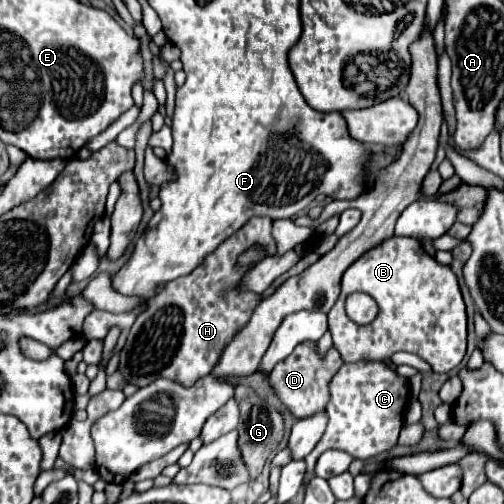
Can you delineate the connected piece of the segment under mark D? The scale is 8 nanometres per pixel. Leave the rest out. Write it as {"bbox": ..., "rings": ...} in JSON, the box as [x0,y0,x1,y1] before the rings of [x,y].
{"bbox":[270,341,342,419],"rings":[[[304,341],[294,347],[294,351],[280,361],[270,373],[270,387],[282,401],[282,405],[296,417],[306,419],[316,413],[326,411],[326,403],[330,401],[330,381],[336,371],[342,367],[342,357],[336,347],[330,347],[326,355],[320,355],[316,341]]]}

